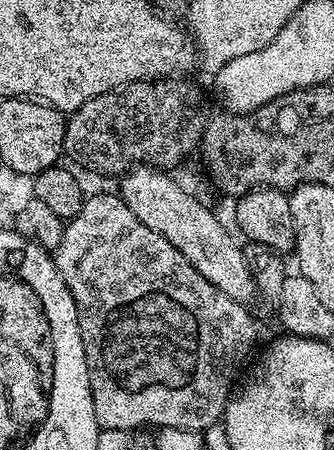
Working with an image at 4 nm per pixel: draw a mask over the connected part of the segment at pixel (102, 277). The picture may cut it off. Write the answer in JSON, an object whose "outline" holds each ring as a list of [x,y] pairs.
{"outline":[[[92,202],[85,203],[85,206],[74,219],[67,221],[64,226],[64,233],[62,234],[62,242],[58,242],[58,246],[54,250],[54,259],[56,261],[56,268],[62,274],[62,278],[66,282],[66,286],[70,290],[70,294],[76,303],[78,310],[78,326],[82,334],[82,342],[84,343],[84,353],[86,354],[86,362],[88,363],[88,377],[90,378],[90,390],[94,398],[94,418],[99,422],[101,429],[104,430],[118,430],[124,433],[131,433],[131,428],[142,428],[146,424],[154,424],[155,429],[161,430],[163,428],[181,428],[182,430],[191,434],[200,434],[205,429],[211,427],[212,424],[221,423],[224,415],[224,407],[228,404],[230,397],[233,395],[234,387],[232,388],[232,379],[236,376],[236,368],[240,368],[244,364],[244,359],[252,352],[252,347],[256,344],[256,320],[248,313],[249,309],[243,304],[236,304],[234,298],[226,298],[226,294],[222,294],[222,290],[218,290],[218,286],[214,286],[210,282],[206,282],[206,278],[202,278],[202,274],[198,274],[194,270],[194,266],[190,266],[190,262],[186,262],[186,258],[182,258],[182,254],[178,250],[174,250],[174,246],[170,246],[170,242],[166,242],[166,238],[162,238],[162,234],[158,234],[154,230],[150,230],[150,226],[146,226],[137,216],[132,213],[130,206],[126,206],[122,202],[115,202],[116,204],[92,204]]]}

